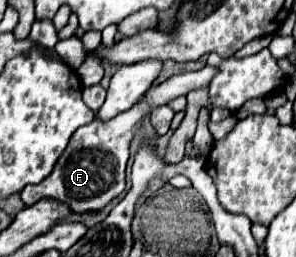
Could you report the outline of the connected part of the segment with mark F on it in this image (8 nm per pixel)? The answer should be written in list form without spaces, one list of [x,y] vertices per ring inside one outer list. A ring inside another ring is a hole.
[[[206,65],[200,71],[172,75],[170,79],[150,87],[146,97],[142,97],[132,109],[118,113],[114,119],[110,119],[106,123],[94,119],[92,123],[80,127],[72,135],[72,139],[70,139],[68,147],[64,149],[64,153],[60,155],[58,163],[54,165],[54,171],[42,183],[26,185],[22,189],[22,193],[20,193],[22,201],[26,205],[34,205],[42,197],[54,197],[54,199],[60,199],[60,201],[66,201],[68,205],[72,205],[72,209],[76,213],[102,209],[108,201],[112,201],[114,197],[118,197],[124,191],[124,185],[126,185],[124,171],[126,171],[130,141],[136,135],[136,131],[142,127],[142,121],[150,115],[150,111],[158,105],[170,103],[176,97],[188,95],[190,91],[210,85],[210,79],[214,79],[214,71],[218,71],[218,67]],[[106,157],[108,157],[108,161],[106,161]]]

